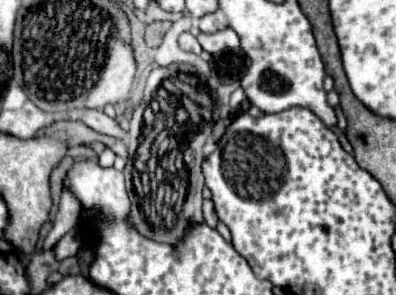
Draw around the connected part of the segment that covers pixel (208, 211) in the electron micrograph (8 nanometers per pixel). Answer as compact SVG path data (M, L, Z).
M205 200L203 202L203 218L205 218L205 224L211 226L211 228L217 228L217 214L215 214L215 208L213 208L213 202L211 200Z

